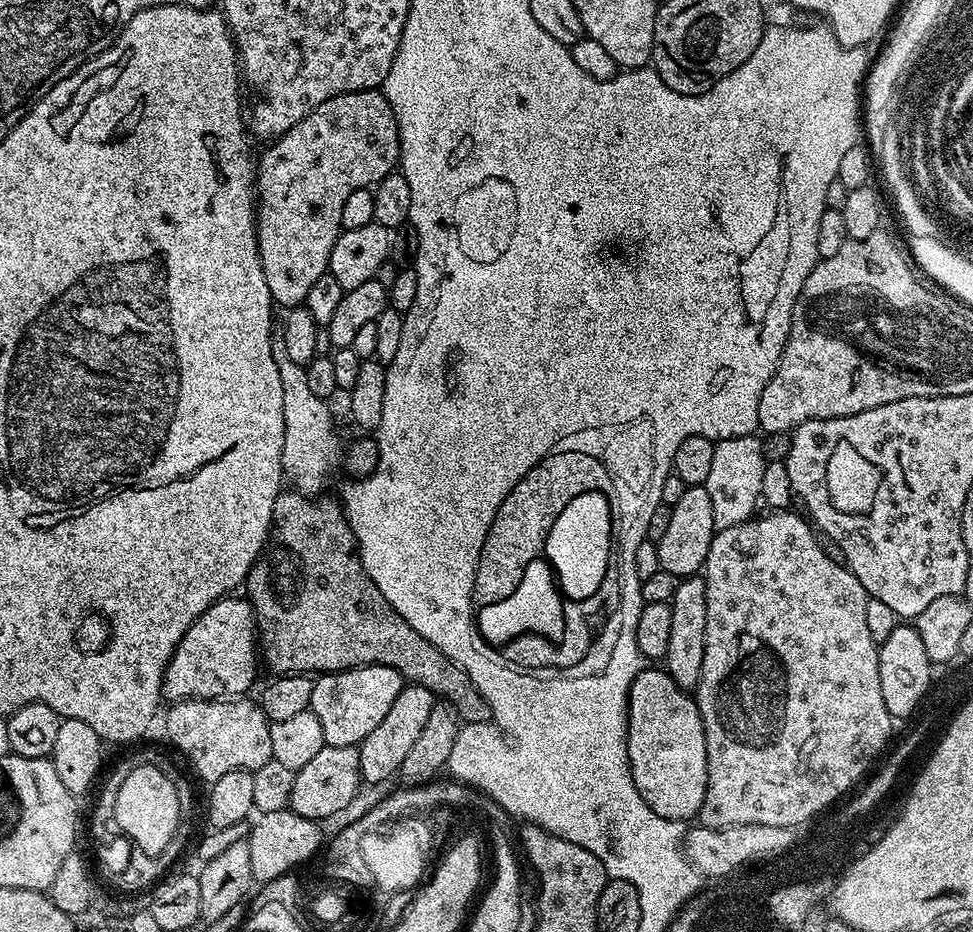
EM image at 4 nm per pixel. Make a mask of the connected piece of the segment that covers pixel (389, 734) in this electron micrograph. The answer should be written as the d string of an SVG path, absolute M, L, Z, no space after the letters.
M405 683L404 689L394 698L394 703L390 706L390 711L382 717L382 722L366 734L366 738L359 744L360 750L360 778L365 785L380 784L383 780L388 780L393 775L399 773L402 762L407 754L413 749L414 743L418 741L418 736L425 730L426 722L429 721L430 712L434 709L437 696L426 686Z

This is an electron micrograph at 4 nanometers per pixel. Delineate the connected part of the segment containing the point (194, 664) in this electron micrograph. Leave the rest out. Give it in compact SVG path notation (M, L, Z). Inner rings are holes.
M236 594L214 602L186 630L164 671L163 695L169 701L240 698L252 688L258 664L258 633L252 603Z

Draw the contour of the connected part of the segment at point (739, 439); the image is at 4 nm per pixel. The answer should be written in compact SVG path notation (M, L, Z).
M738 434L729 440L714 443L714 459L706 487L710 494L710 506L714 506L714 526L718 530L740 524L755 513L752 511L760 500L762 470L766 463L759 438L756 434Z

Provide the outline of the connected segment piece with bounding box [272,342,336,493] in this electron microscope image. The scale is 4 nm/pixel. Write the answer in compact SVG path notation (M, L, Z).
M283 342L273 343L272 353L278 366L278 378L282 378L284 475L289 481L292 479L291 487L295 491L323 493L326 488L324 479L336 468L336 424L332 421L332 412L324 405L327 404L325 397L310 390L304 368L289 358Z

